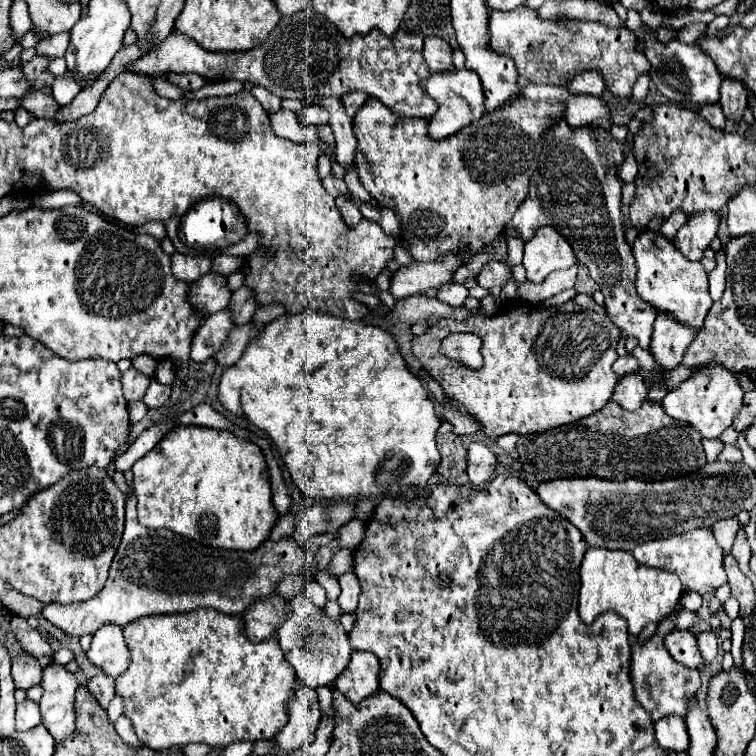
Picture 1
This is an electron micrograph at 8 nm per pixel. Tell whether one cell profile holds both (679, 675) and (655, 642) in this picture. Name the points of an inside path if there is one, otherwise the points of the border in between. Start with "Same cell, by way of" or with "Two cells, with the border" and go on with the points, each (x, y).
Same cell, by way of (676, 683), (653, 653)

